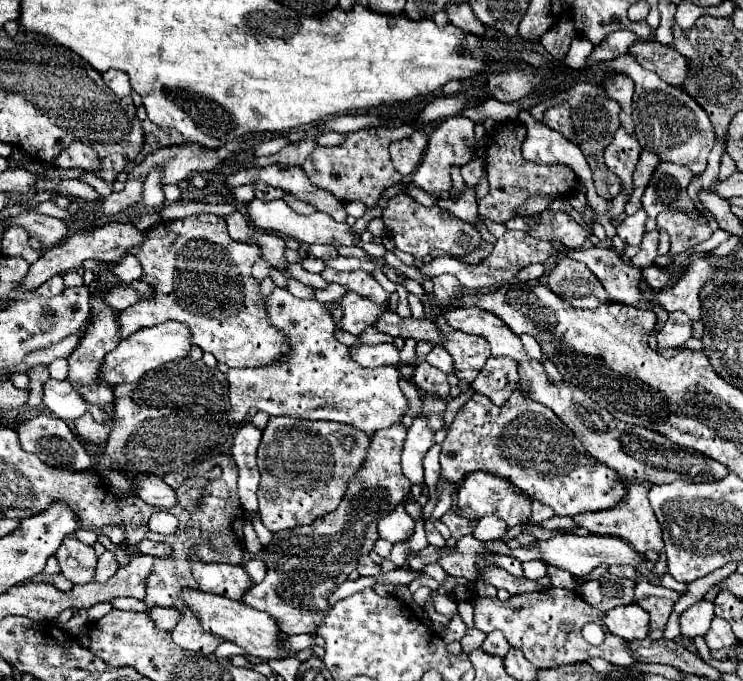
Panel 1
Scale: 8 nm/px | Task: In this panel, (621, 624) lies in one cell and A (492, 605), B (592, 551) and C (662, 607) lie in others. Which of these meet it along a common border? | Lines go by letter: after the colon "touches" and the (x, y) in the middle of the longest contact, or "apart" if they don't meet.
A: touches (616, 635)
B: apart
C: touches (647, 614)

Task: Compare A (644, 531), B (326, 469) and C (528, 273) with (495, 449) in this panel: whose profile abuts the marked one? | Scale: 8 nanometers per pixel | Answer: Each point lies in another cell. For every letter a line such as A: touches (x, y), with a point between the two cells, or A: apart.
A: touches (608, 508)
B: apart
C: apart

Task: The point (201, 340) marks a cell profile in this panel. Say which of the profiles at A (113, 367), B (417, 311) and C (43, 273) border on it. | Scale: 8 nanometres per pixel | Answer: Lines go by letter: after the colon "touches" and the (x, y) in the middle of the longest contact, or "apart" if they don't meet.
A: touches (163, 322)
B: apart
C: touches (137, 243)

